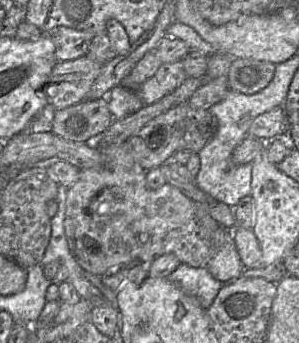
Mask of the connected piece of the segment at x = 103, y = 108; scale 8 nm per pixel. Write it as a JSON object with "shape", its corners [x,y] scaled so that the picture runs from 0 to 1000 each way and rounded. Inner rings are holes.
{"shape":[[[358,283],[284,289],[251,306],[187,321],[171,385],[211,405],[298,417],[375,359]]]}

